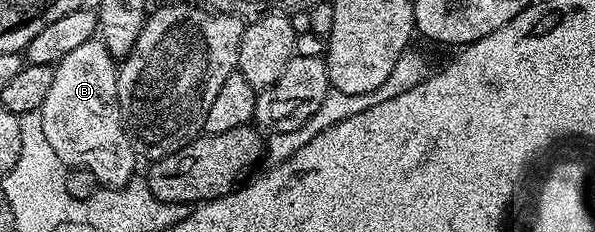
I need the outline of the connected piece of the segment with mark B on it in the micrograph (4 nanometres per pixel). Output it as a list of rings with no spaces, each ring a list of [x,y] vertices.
[[[96,37],[85,41],[85,45],[81,45],[80,48],[73,49],[73,53],[69,53],[69,57],[54,64],[54,68],[53,89],[49,89],[41,108],[41,126],[45,128],[45,141],[53,145],[53,153],[57,153],[59,160],[68,168],[80,167],[93,173],[96,184],[107,189],[125,186],[136,174],[137,152],[131,146],[131,140],[123,128],[123,118],[119,112],[117,93],[119,72],[116,60],[107,51],[102,38]]]

